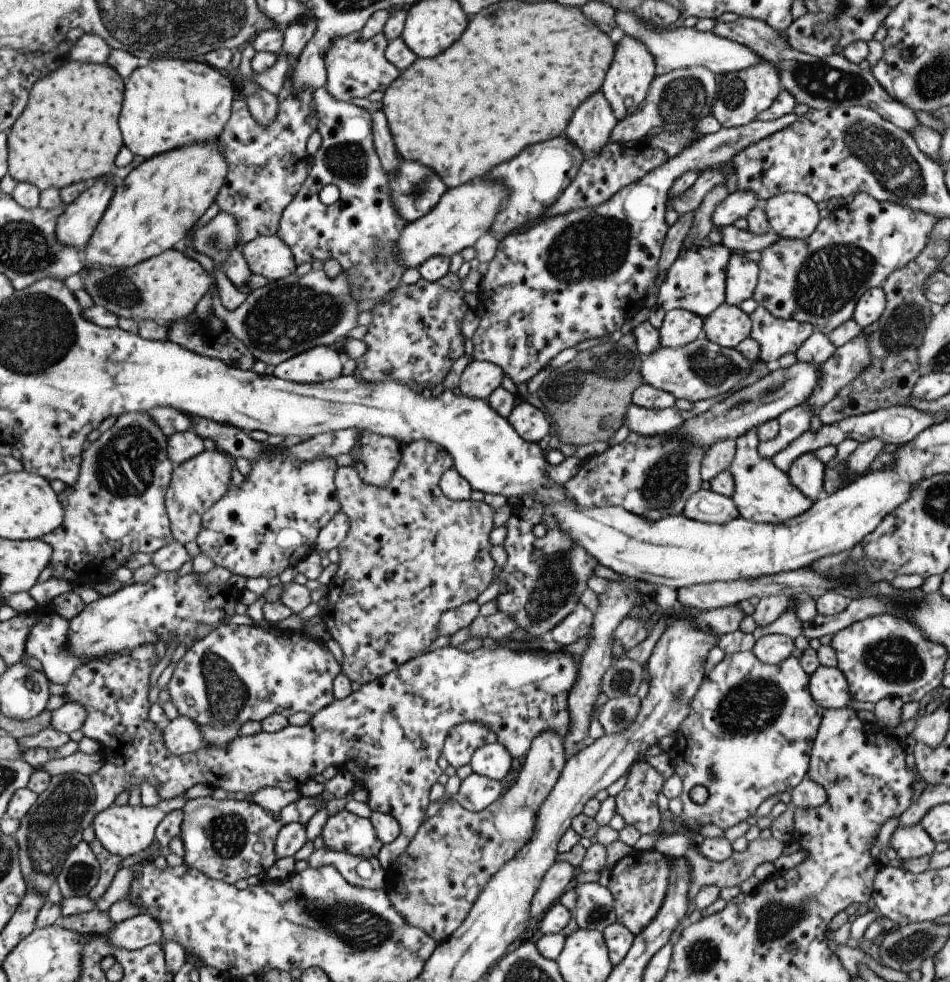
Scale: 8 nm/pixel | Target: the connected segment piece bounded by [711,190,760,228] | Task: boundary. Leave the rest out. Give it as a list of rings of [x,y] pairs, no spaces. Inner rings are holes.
[[[734,190],[729,192],[728,196],[715,206],[711,214],[711,224],[715,228],[732,225],[738,218],[744,218],[760,202],[755,194],[743,192],[743,190]]]

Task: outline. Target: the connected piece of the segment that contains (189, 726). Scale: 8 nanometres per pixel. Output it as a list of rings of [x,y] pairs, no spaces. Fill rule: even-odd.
[[[177,716],[174,720],[163,724],[161,730],[161,742],[165,750],[173,756],[193,753],[204,747],[197,724],[185,716]]]

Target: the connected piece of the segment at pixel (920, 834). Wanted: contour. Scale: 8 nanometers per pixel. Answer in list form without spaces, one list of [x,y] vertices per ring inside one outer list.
[[[920,823],[913,826],[897,826],[887,844],[895,850],[901,860],[917,859],[934,852],[934,843],[921,828]]]

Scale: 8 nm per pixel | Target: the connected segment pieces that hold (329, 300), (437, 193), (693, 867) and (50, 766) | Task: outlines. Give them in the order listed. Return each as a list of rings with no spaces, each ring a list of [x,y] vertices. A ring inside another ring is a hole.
[[[311,269],[303,276],[289,274],[279,280],[268,281],[262,288],[246,293],[245,300],[231,311],[221,306],[217,291],[217,288],[212,288],[211,291],[211,308],[214,316],[223,320],[225,328],[249,350],[254,361],[261,361],[274,367],[315,346],[332,347],[337,340],[346,337],[352,328],[359,326],[357,323],[359,312],[356,307],[361,302],[361,298],[357,300],[351,296],[351,284],[349,284],[349,278],[345,278],[343,270],[340,270],[333,278],[326,278],[322,270]]]
[[[402,159],[397,162],[397,170],[387,172],[387,188],[397,216],[406,223],[428,214],[447,190],[433,170]]]
[[[757,838],[752,842],[748,842],[747,848],[743,852],[732,852],[731,856],[727,860],[722,862],[714,862],[707,860],[700,853],[695,850],[695,847],[692,846],[689,850],[685,850],[683,857],[690,864],[691,876],[689,888],[687,888],[687,901],[693,900],[697,894],[697,890],[704,888],[708,885],[717,886],[721,889],[722,887],[734,887],[738,886],[743,880],[752,876],[755,868],[765,862],[773,863],[781,853],[786,842],[777,840],[776,838],[767,838],[767,840],[761,840]]]
[[[74,752],[71,756],[55,759],[49,757],[45,764],[39,768],[39,771],[45,772],[50,778],[64,773],[79,773],[87,777],[95,774],[102,766],[100,755],[83,754]]]

